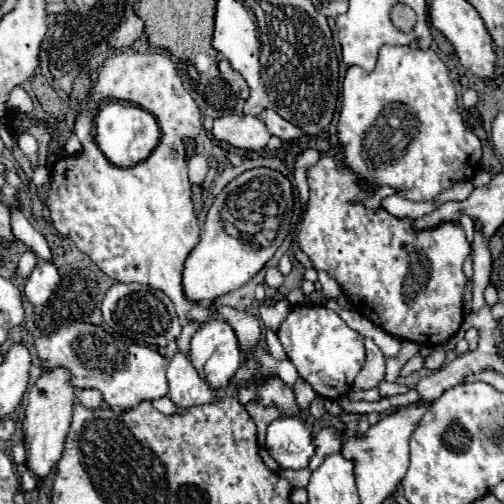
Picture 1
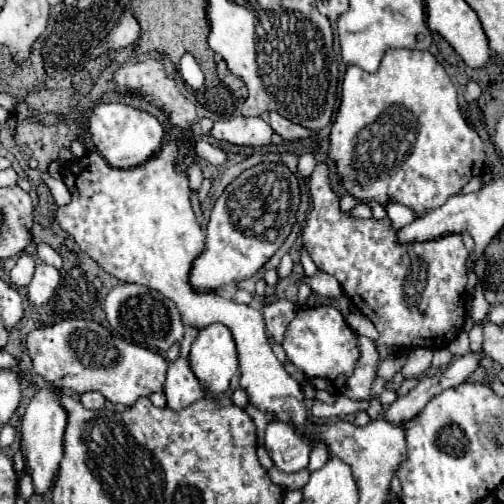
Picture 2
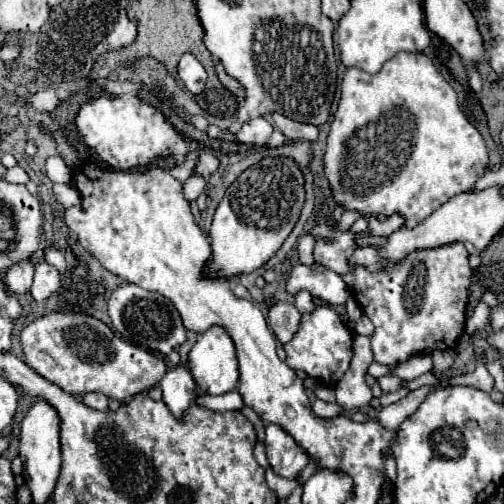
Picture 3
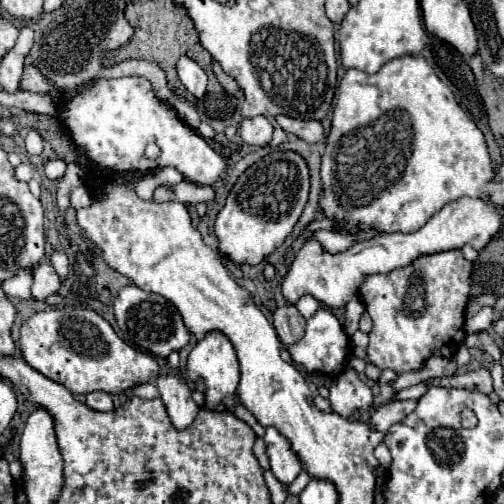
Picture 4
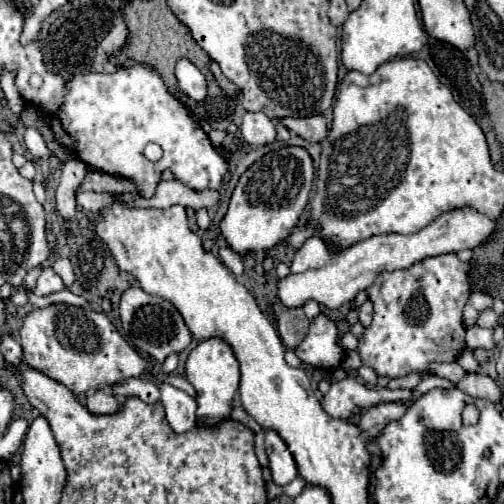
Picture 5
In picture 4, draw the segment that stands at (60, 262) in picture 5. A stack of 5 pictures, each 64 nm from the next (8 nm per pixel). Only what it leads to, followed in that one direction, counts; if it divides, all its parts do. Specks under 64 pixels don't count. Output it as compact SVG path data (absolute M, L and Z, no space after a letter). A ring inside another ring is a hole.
M56 252L56 254L50 256L50 262L52 262L52 266L56 268L58 276L60 276L62 280L66 280L66 278L68 278L68 258L66 258L66 254L64 254L64 252Z

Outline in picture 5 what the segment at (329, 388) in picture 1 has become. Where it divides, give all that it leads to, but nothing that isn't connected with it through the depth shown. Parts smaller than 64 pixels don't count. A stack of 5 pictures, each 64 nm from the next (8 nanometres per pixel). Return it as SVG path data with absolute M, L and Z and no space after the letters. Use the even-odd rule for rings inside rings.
M324 314L316 316L310 322L308 336L304 338L304 342L300 342L294 348L294 352L302 362L308 362L312 366L328 368L328 370L338 368L342 362L344 350L338 344L336 324Z

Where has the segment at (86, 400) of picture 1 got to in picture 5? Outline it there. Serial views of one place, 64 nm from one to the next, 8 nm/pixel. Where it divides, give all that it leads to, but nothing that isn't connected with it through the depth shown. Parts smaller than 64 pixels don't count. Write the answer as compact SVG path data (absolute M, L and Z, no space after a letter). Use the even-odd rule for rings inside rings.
M94 390L94 392L88 392L88 402L86 402L86 408L100 416L100 414L114 414L120 406L114 398L114 394L110 394L108 390Z

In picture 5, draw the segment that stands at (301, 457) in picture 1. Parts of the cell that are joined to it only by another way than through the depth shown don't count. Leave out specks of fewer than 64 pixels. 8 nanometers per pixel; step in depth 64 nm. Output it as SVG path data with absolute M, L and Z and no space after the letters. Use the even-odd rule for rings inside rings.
M266 430L266 454L268 454L268 462L270 462L268 466L270 466L272 480L278 486L286 486L298 476L292 454L288 452L284 440L274 430Z

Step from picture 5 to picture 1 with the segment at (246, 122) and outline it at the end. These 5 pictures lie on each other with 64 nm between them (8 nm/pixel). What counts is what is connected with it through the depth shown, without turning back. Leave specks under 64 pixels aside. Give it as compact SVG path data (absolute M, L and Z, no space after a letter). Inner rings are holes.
M232 114L214 120L212 134L216 140L224 140L242 150L262 150L270 140L266 124L260 118L246 114Z

